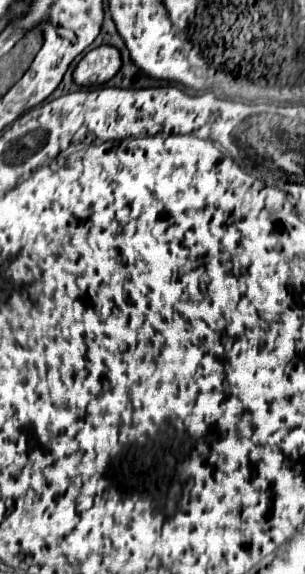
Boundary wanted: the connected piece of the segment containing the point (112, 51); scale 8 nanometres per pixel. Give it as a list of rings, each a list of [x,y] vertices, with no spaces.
[[[114,46],[90,50],[74,68],[72,78],[78,86],[100,86],[120,70],[120,52]]]

